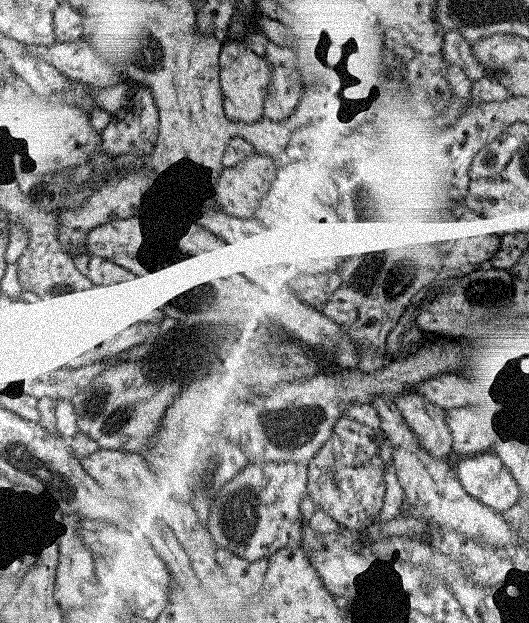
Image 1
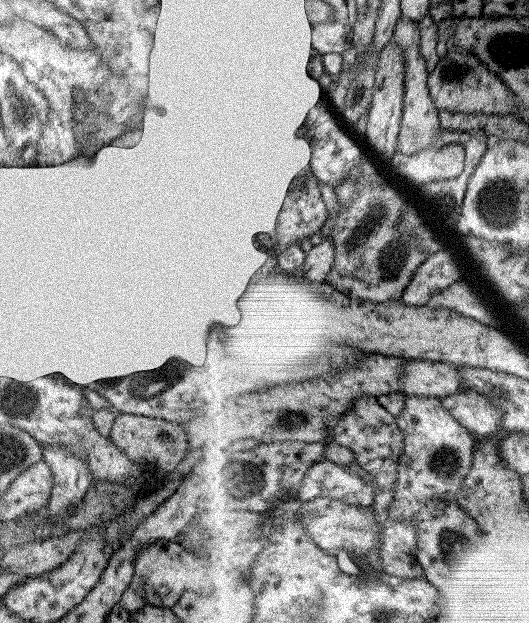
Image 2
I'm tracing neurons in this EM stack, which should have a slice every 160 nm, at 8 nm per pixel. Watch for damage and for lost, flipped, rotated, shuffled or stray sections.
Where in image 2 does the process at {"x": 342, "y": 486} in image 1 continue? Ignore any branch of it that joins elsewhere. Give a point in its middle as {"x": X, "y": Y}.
{"x": 367, "y": 431}

